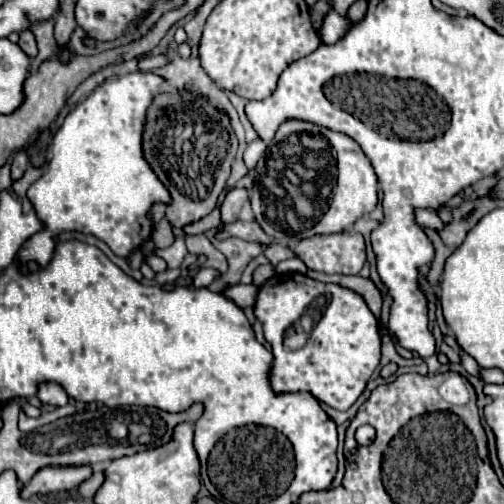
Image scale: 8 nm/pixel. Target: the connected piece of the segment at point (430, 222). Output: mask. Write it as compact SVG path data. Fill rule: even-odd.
M417 210L417 222L423 224L425 228L435 230L435 232L441 232L445 228L441 218L435 212L431 212L431 210Z

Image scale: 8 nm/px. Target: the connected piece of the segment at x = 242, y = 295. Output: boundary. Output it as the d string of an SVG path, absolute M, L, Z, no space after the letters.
M237 284L233 288L229 288L225 292L227 298L231 298L237 306L253 306L255 304L255 298L257 298L257 288L251 284L251 286L245 286L245 284Z

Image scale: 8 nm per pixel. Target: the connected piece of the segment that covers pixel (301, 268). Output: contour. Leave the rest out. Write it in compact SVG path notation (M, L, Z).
M291 258L291 260L285 260L285 262L277 264L275 270L279 274L285 274L285 272L301 272L301 274L305 274L307 272L307 266L305 266L305 262L301 258Z

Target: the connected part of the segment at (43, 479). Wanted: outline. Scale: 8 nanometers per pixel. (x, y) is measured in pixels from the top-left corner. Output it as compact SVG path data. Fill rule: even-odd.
M45 466L29 480L27 486L21 488L21 496L29 498L33 494L71 490L83 484L89 476L91 466Z

